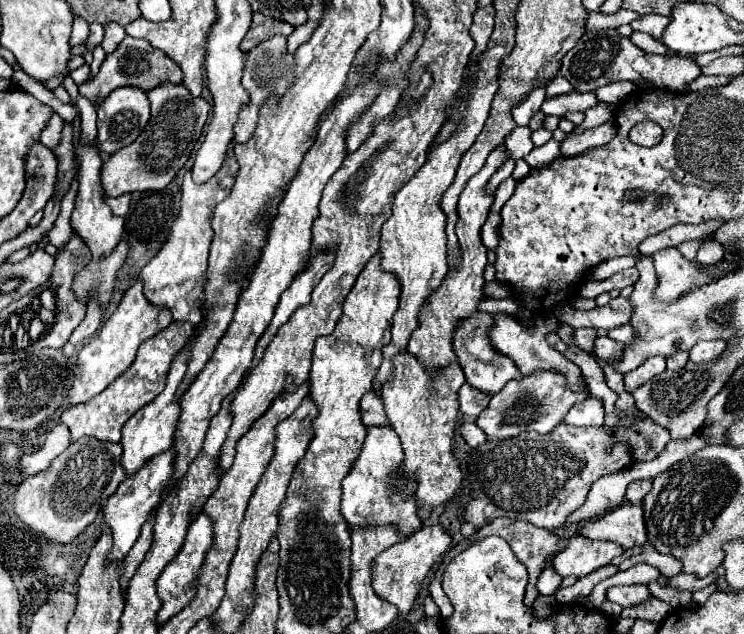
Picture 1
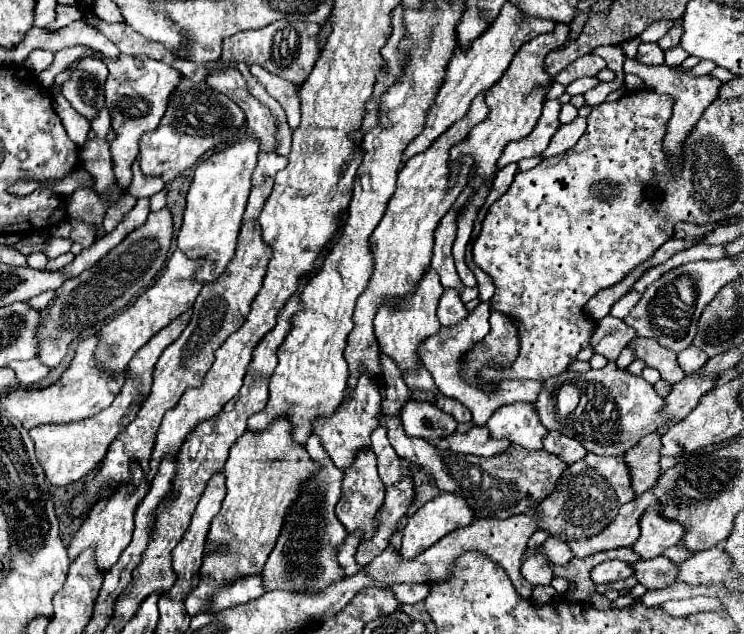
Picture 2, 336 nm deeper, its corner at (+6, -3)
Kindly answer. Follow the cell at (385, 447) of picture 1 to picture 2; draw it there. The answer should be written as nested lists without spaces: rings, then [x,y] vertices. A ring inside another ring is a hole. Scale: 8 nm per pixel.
[[[361,376],[361,380],[357,382],[357,388],[355,388],[355,394],[349,400],[343,400],[343,404],[335,410],[335,414],[331,418],[315,422],[315,434],[321,438],[325,452],[333,458],[333,464],[339,470],[349,468],[353,464],[353,460],[357,458],[357,452],[369,448],[369,434],[373,432],[373,428],[377,428],[379,416],[381,416],[379,388],[377,388],[377,384],[373,386],[373,382],[367,376]]]

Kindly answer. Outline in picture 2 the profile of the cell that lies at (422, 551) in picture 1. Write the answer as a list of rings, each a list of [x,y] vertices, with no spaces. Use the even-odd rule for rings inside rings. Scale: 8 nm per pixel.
[[[453,494],[437,496],[437,498],[429,500],[425,506],[421,506],[413,516],[409,516],[409,522],[403,530],[403,540],[401,540],[399,554],[405,560],[411,560],[411,558],[423,554],[429,546],[433,546],[437,540],[441,540],[449,532],[467,526],[471,520],[473,520],[473,510],[469,508],[469,504],[465,500],[461,500],[461,496],[453,496]]]

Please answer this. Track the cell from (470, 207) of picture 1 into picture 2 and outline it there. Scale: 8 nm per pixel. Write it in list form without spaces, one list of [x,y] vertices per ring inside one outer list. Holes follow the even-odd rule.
[[[557,22],[557,28],[553,32],[541,34],[541,36],[531,38],[529,42],[525,42],[519,48],[519,52],[513,56],[509,68],[505,70],[505,74],[501,76],[501,80],[495,82],[485,92],[485,102],[489,106],[489,116],[483,122],[479,122],[477,126],[473,126],[471,132],[469,132],[469,136],[465,140],[457,142],[451,148],[451,162],[449,162],[449,168],[451,168],[449,182],[451,184],[455,182],[455,178],[461,172],[463,158],[465,156],[473,158],[473,166],[471,166],[473,180],[471,180],[471,196],[469,198],[473,198],[483,184],[493,182],[495,172],[497,172],[497,160],[503,154],[505,146],[509,142],[523,140],[525,136],[529,136],[529,132],[537,124],[537,120],[541,116],[541,106],[543,106],[543,92],[539,88],[547,86],[551,82],[551,78],[545,76],[543,60],[545,60],[547,52],[555,50],[557,46],[561,46],[567,40],[567,32],[569,32],[569,26]]]

